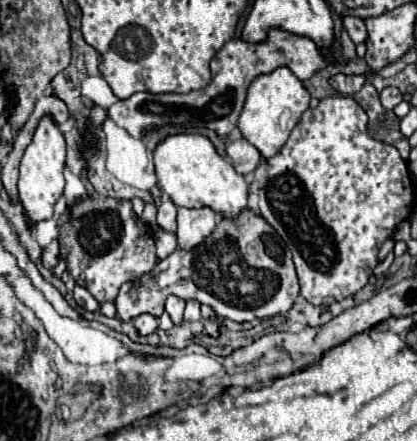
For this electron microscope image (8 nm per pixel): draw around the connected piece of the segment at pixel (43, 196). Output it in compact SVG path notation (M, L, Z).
M43 116L19 166L19 184L17 184L19 200L31 222L47 220L53 216L53 206L65 188L63 168L65 168L65 136L51 116Z

